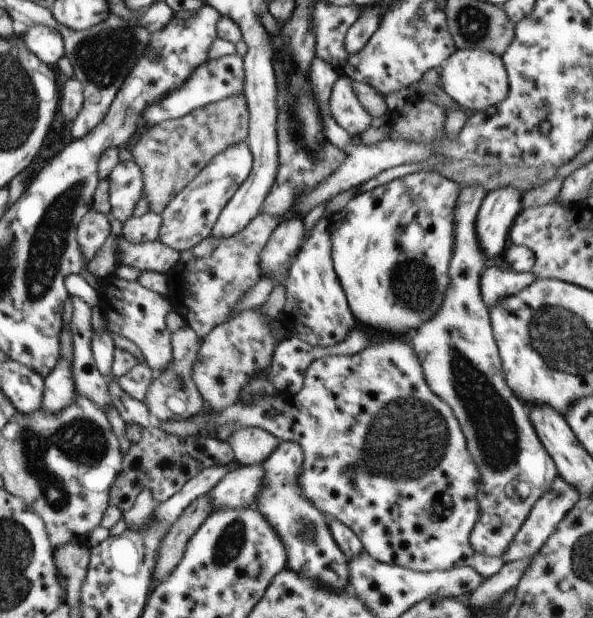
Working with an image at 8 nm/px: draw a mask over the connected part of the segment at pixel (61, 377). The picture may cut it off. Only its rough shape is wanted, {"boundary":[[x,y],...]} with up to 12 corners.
{"boundary":[[61,357],[44,378],[42,410],[74,404],[72,360]]}

